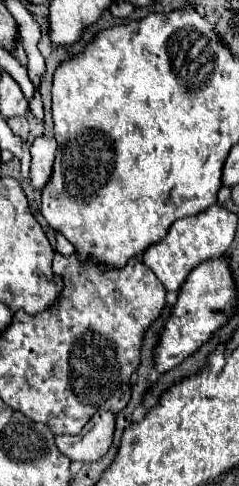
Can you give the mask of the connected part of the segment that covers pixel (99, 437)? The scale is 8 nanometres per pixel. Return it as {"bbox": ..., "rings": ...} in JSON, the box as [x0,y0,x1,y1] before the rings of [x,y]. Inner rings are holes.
{"bbox":[54,410,116,462],"rings":[[[100,410],[76,436],[56,436],[54,442],[66,458],[72,462],[96,462],[106,454],[114,434],[116,416],[108,410]]]}

